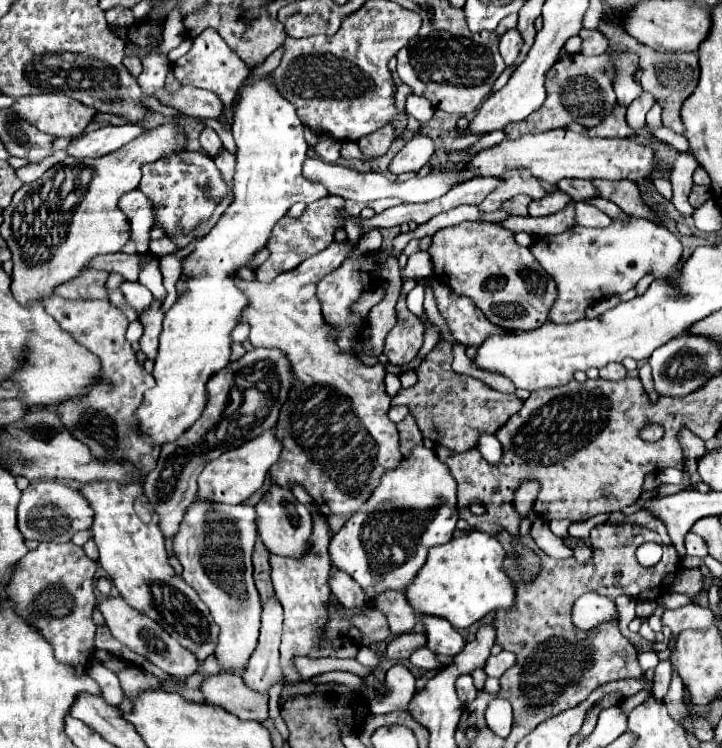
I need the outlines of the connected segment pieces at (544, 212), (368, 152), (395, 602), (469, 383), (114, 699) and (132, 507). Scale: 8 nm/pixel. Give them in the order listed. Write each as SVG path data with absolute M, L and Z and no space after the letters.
M552 190L544 198L534 200L530 204L530 216L550 216L550 214L556 214L556 212L564 210L570 202L572 202L572 198L566 192Z
M390 126L386 130L382 128L376 134L370 134L362 140L358 140L358 146L362 150L362 160L374 160L378 156L384 156L386 150L390 148L392 140L394 140L394 132Z
M398 592L378 594L378 598L374 598L374 606L376 606L376 610L384 612L390 632L394 636L412 632L418 622L418 618L416 618L414 610L410 610L410 604L404 598L404 594L398 594Z
M442 338L418 366L418 384L412 388L400 388L392 398L392 404L406 404L426 438L448 446L454 452L464 452L478 446L480 434L492 434L504 426L504 422L522 408L522 400L516 394L502 394L486 386L482 380L456 374L452 370L452 348L454 344Z
M90 662L88 668L86 668L88 676L94 678L100 686L100 696L114 708L120 708L122 702L124 702L124 690L120 688L120 682L118 682L118 676L104 668L100 662Z
M94 482L94 484L84 484L80 488L80 492L84 494L84 498L90 502L92 510L96 512L92 534L94 534L94 542L100 550L98 562L106 570L106 574L112 578L120 596L132 608L150 616L154 622L158 622L174 640L178 640L184 648L194 652L198 660L208 658L214 652L214 646L218 640L218 626L216 626L210 610L206 610L206 604L182 580L182 576L178 576L174 572L174 568L170 566L170 556L164 546L164 536L158 528L158 516L148 508L146 496L142 492L142 484L132 482L130 486L122 486L118 482Z

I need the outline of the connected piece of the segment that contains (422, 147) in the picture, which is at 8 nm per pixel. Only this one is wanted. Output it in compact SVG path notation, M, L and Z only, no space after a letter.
M420 130L414 132L414 136L406 142L406 146L396 154L396 158L390 164L390 170L394 174L404 172L418 172L434 154L434 140Z

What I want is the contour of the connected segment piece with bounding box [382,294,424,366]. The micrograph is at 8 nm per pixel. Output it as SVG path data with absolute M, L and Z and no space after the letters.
M402 294L396 304L396 320L396 326L386 336L382 352L394 366L402 366L418 356L424 332L424 324L406 308L406 294Z

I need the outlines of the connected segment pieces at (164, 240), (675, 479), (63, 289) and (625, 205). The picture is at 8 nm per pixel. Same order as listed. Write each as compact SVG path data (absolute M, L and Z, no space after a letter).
M163 236L149 243L149 251L156 256L164 256L177 251L177 248L169 237Z
M666 468L660 472L660 480L664 484L678 484L682 480L682 470L676 470L676 468Z
M82 270L82 274L78 274L78 278L64 282L62 286L58 286L56 294L66 298L66 300L98 300L98 298L106 298L106 278L108 274L102 270Z
M594 180L594 184L598 186L600 196L618 204L622 208L622 212L626 212L630 216L642 216L642 218L648 218L648 220L658 222L658 224L662 222L660 216L654 214L646 206L646 202L640 196L640 188L634 182L630 182L630 180L616 180L616 182Z

